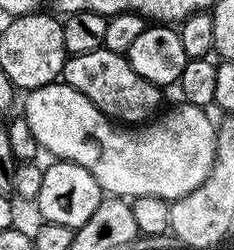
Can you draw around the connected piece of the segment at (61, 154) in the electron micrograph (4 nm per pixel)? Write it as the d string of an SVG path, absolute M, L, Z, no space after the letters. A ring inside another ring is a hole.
M63 81L42 85L27 92L23 99L22 118L30 125L30 133L34 133L40 148L49 151L53 160L82 165L82 169L89 171L94 181L98 181L101 192L109 196L158 197L169 201L181 199L201 187L216 164L217 124L214 119L212 123L205 108L181 102L180 107L173 111L165 110L159 117L143 125L121 125L103 115L85 95L78 93L78 89Z

